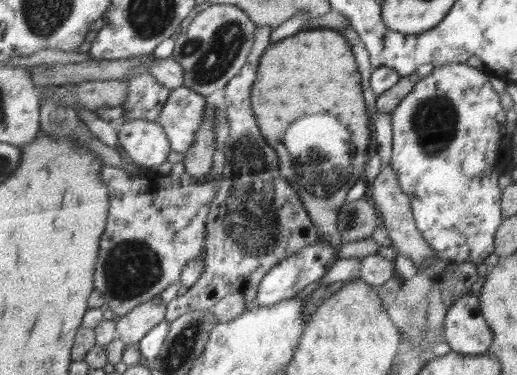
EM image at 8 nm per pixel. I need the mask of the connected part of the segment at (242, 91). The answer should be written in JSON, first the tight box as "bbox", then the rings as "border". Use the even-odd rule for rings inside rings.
{"bbox":[165,26,319,321],"border":[[[256,26],[253,45],[241,71],[230,79],[225,85],[226,118],[229,124],[229,133],[224,143],[224,156],[226,157],[226,171],[223,172],[223,183],[218,194],[211,202],[209,214],[205,223],[205,242],[203,253],[204,270],[197,283],[185,295],[176,297],[166,304],[165,321],[175,321],[191,310],[209,310],[219,303],[225,296],[244,292],[247,288],[257,286],[266,273],[283,259],[299,253],[303,247],[313,245],[319,241],[318,228],[308,217],[307,210],[300,200],[301,194],[281,174],[278,155],[265,141],[260,132],[251,102],[251,88],[256,80],[259,60],[270,46],[272,27]]]}

